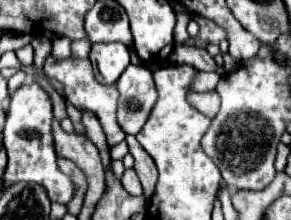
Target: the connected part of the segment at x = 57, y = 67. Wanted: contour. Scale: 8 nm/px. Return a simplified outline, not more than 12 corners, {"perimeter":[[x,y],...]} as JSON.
{"perimeter":[[89,59],[55,61],[43,69],[65,85],[79,111],[99,119],[107,145],[125,139],[115,107],[117,87],[97,83]]}

